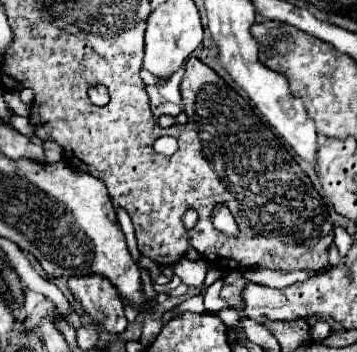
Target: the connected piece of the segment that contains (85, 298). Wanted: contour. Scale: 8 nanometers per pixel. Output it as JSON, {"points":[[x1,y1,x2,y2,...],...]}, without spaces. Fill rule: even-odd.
{"points":[[71,277,69,289,75,301,91,317,91,321,107,331,121,335,127,329,123,313,123,301,117,297,117,289,105,277]]}

